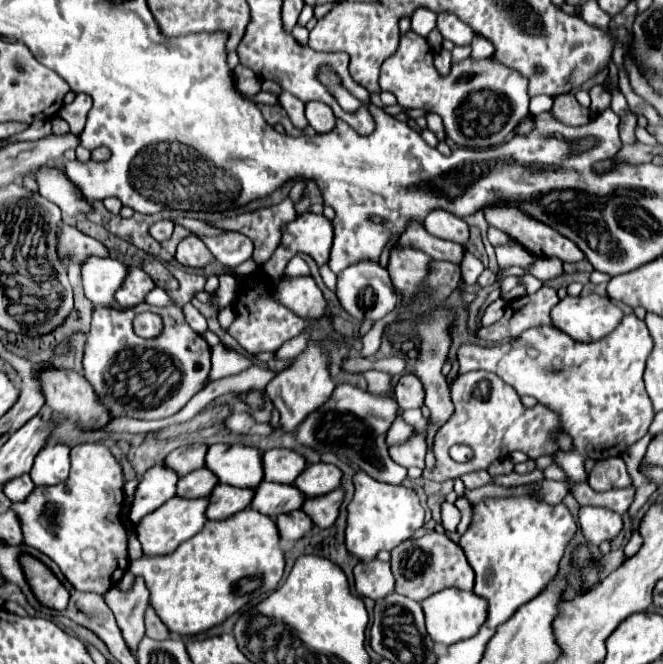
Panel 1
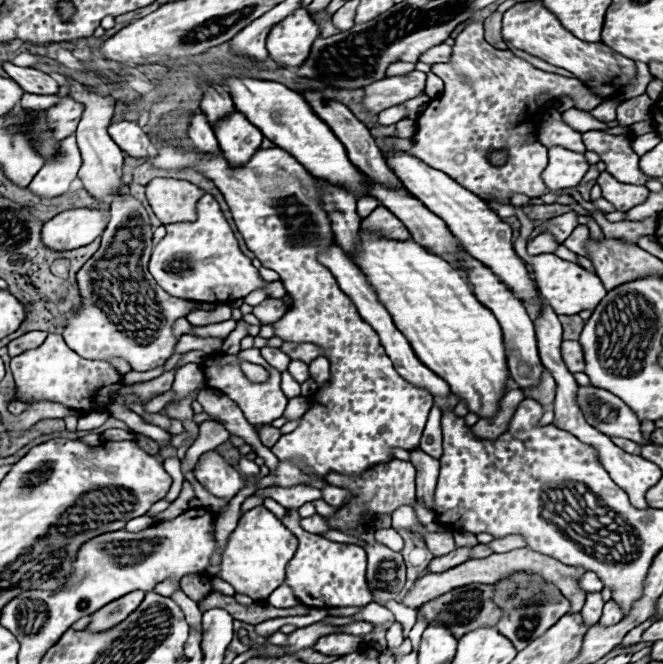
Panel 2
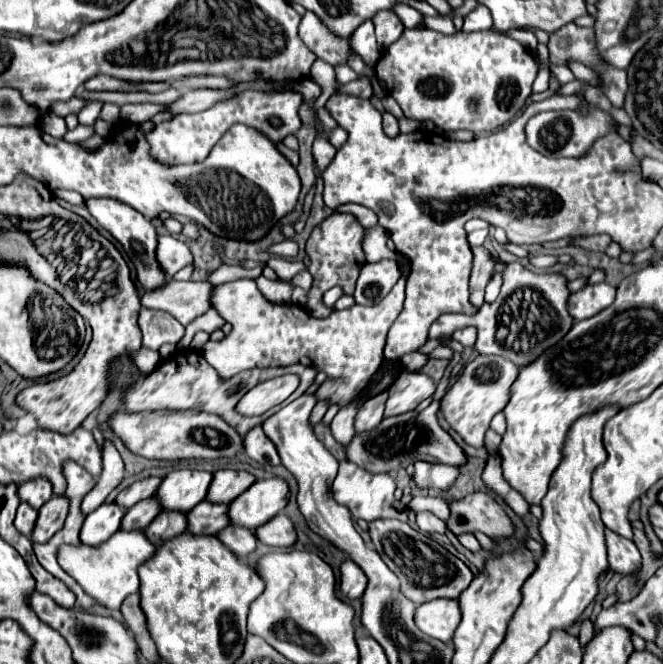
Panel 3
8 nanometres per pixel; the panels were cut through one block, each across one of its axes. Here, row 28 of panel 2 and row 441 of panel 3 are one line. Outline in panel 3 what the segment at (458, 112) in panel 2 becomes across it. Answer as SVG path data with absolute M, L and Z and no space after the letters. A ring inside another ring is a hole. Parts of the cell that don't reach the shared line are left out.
M476 356L460 374L456 384L444 394L440 402L440 412L444 414L450 428L462 436L462 440L474 448L484 446L484 432L490 420L502 412L508 404L510 386L518 376L518 368L502 356Z

